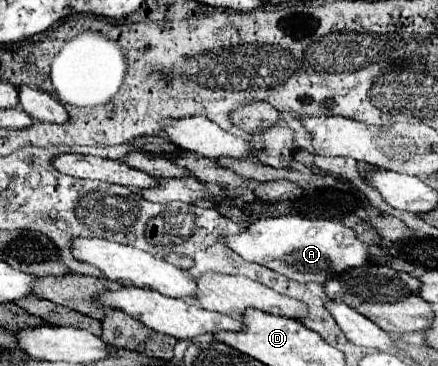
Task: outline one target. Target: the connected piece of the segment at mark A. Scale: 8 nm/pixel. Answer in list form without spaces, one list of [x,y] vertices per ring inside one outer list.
[[[264,217],[250,223],[242,233],[226,237],[224,243],[250,263],[266,265],[268,269],[300,281],[300,283],[326,283],[334,275],[370,263],[368,247],[356,239],[356,233],[330,219],[306,219],[306,217]]]

